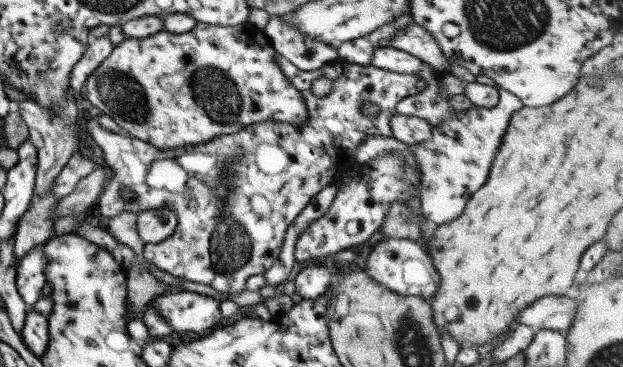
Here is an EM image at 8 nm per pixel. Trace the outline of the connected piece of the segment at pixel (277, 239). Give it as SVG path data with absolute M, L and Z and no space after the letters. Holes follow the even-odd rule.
M275 55L275 62L277 62L281 74L289 80L289 84L291 84L291 86L301 94L301 98L303 98L303 104L305 104L305 110L307 110L307 121L305 121L305 123L294 125L291 123L281 124L281 122L273 120L261 121L244 126L241 130L235 131L233 134L217 135L205 143L185 145L177 148L159 149L151 145L151 143L141 141L135 137L121 136L110 132L109 130L105 130L97 123L95 117L90 117L89 115L85 117L85 124L82 125L82 128L87 130L90 141L101 148L104 159L102 163L111 169L111 174L109 174L109 178L107 178L107 182L103 190L101 190L101 194L99 194L96 202L97 209L103 218L111 218L113 215L117 215L119 211L139 212L143 211L143 209L159 207L165 207L175 211L176 225L175 229L173 229L173 233L170 235L171 238L165 238L156 244L144 244L143 246L142 256L145 258L145 261L149 261L161 272L171 274L171 276L175 278L203 284L203 286L207 285L221 293L237 293L243 291L243 289L245 289L247 278L255 275L262 276L275 263L275 260L279 255L282 240L284 239L284 231L287 230L287 227L293 222L293 219L299 215L301 209L307 206L311 197L314 197L315 194L326 186L335 184L341 176L345 173L349 173L350 170L354 168L355 147L359 146L359 142L363 143L363 141L365 141L363 140L363 137L365 137L365 135L391 137L391 129L389 129L388 122L389 118L396 113L395 105L401 102L406 96L417 94L425 88L425 81L416 74L401 74L398 72L383 70L382 68L375 68L373 66L361 67L353 63L348 63L345 60L337 60L327 66L309 72L299 70L279 55ZM317 78L329 78L329 80L333 82L331 83L329 93L325 94L325 96L317 97L313 96L313 94L309 94L311 82L317 80ZM363 101L371 101L371 103L375 103L375 105L379 106L379 112L377 112L375 118L367 118L365 114L359 112ZM119 188L127 188L127 190L131 190L131 192L135 194L135 199L133 199L133 201L131 201L131 199L127 199L127 201L121 199L121 197L119 197Z

